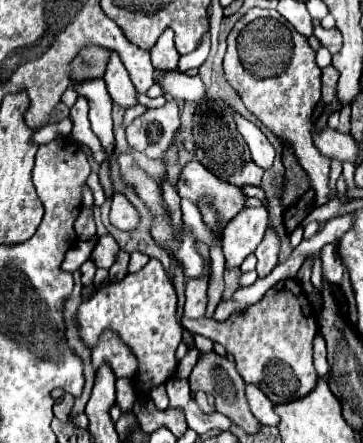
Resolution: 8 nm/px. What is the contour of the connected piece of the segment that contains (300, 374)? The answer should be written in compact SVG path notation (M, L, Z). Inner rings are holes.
M285 280L285 282L289 282L289 288L283 288L283 290L271 288L255 306L251 306L243 314L235 314L227 322L215 322L215 320L207 320L207 318L189 320L185 316L181 318L181 326L187 332L211 338L213 342L219 342L229 354L233 354L237 370L243 376L243 380L247 384L255 384L257 388L261 388L273 404L285 404L285 402L293 402L293 400L307 396L319 380L319 376L313 368L313 358L311 358L313 338L319 330L317 328L317 314L309 306L309 300L307 300L305 292L301 290L301 286L295 280Z

